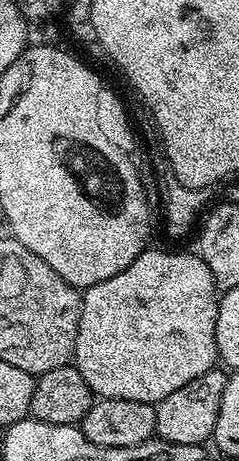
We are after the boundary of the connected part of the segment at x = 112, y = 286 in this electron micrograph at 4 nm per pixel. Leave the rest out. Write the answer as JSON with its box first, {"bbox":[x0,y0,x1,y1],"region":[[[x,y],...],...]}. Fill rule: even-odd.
{"bbox":[76,248,218,402],"region":[[[146,248],[135,261],[127,264],[127,268],[123,268],[123,272],[84,291],[77,333],[76,368],[98,399],[162,402],[171,396],[171,392],[183,388],[183,384],[191,384],[195,376],[203,376],[203,372],[218,365],[215,344],[218,301],[217,281],[211,276],[211,268],[207,268],[196,253]]]}

